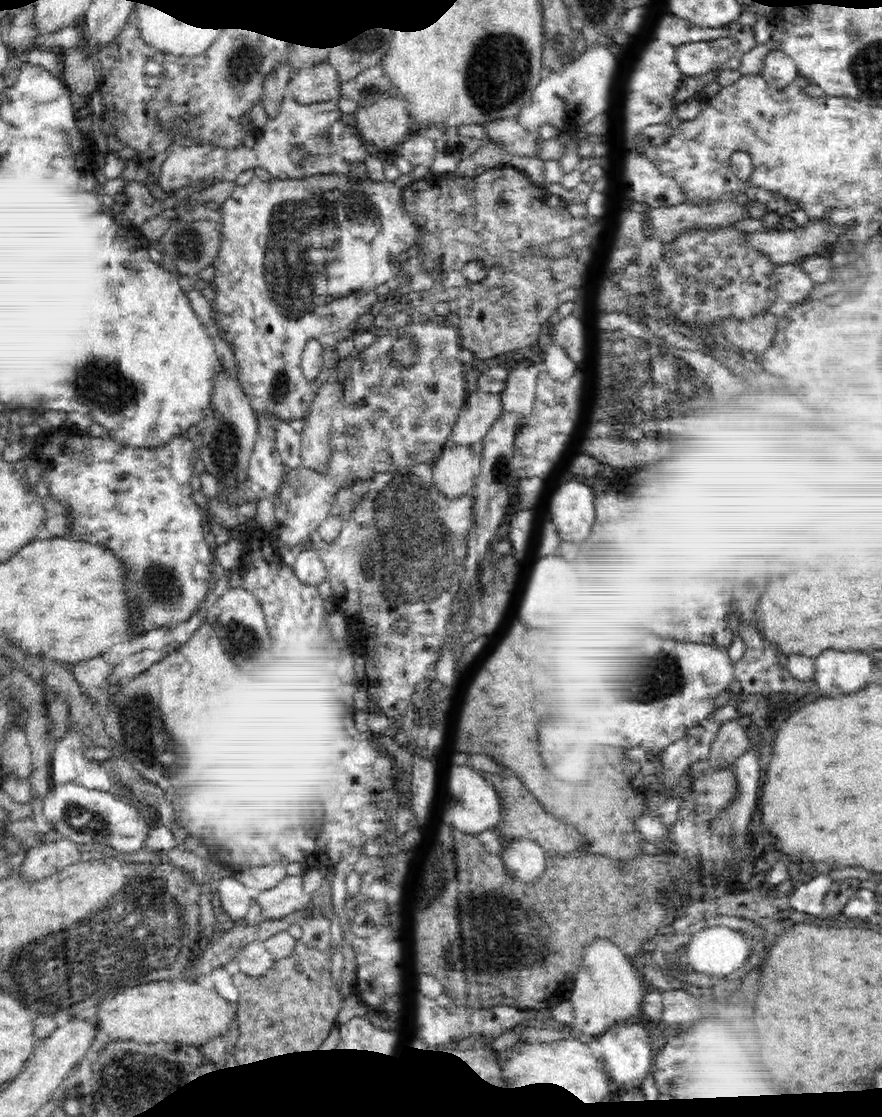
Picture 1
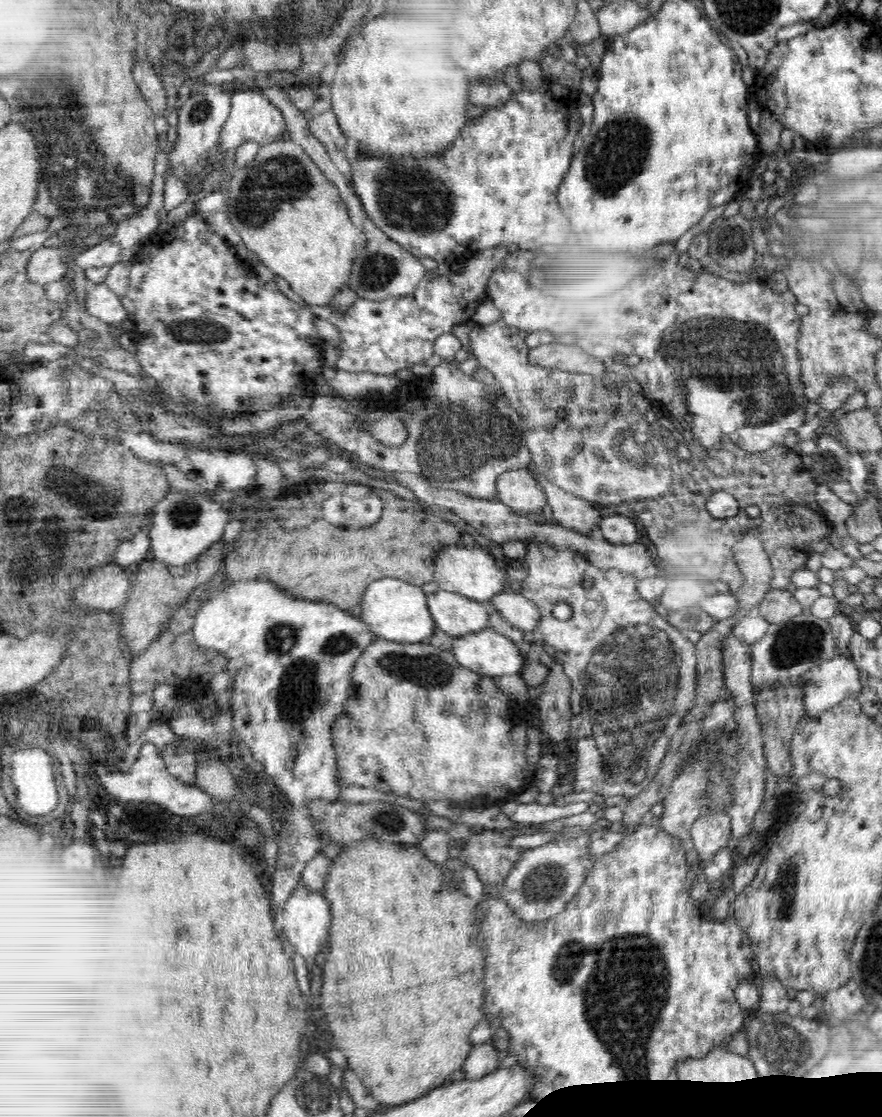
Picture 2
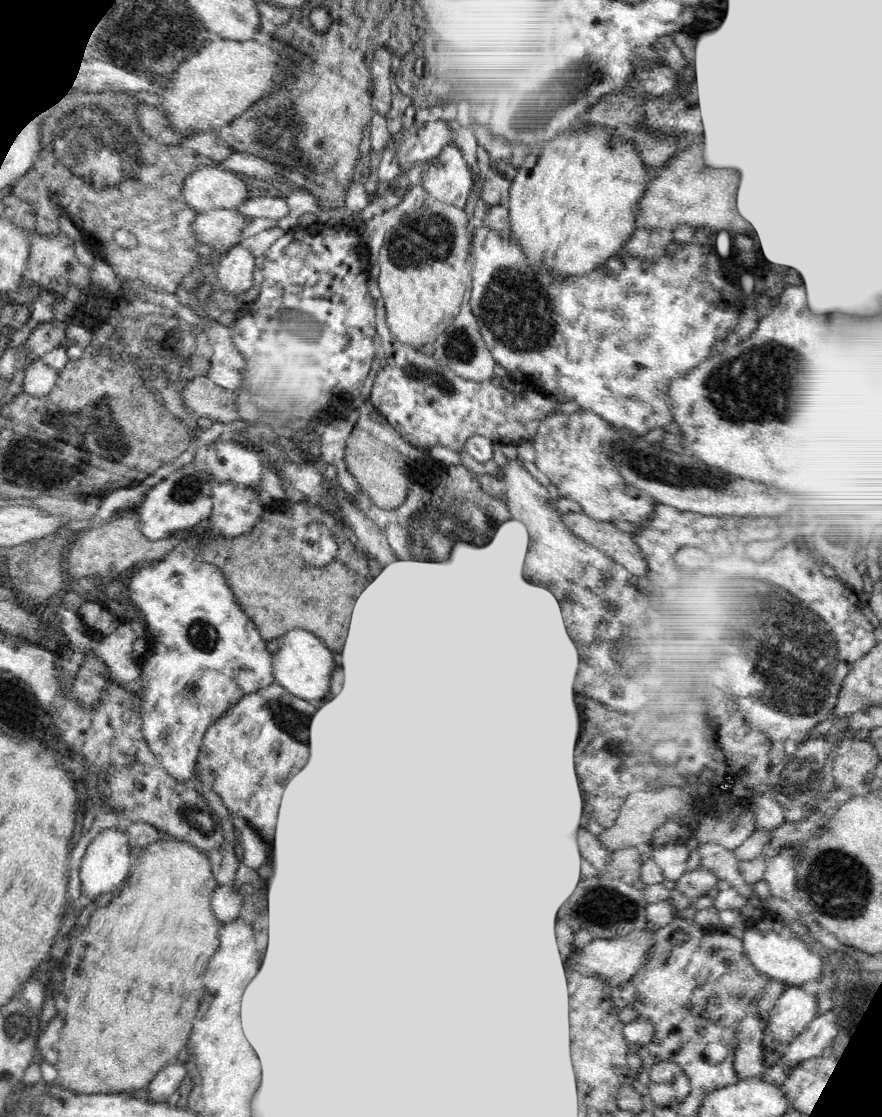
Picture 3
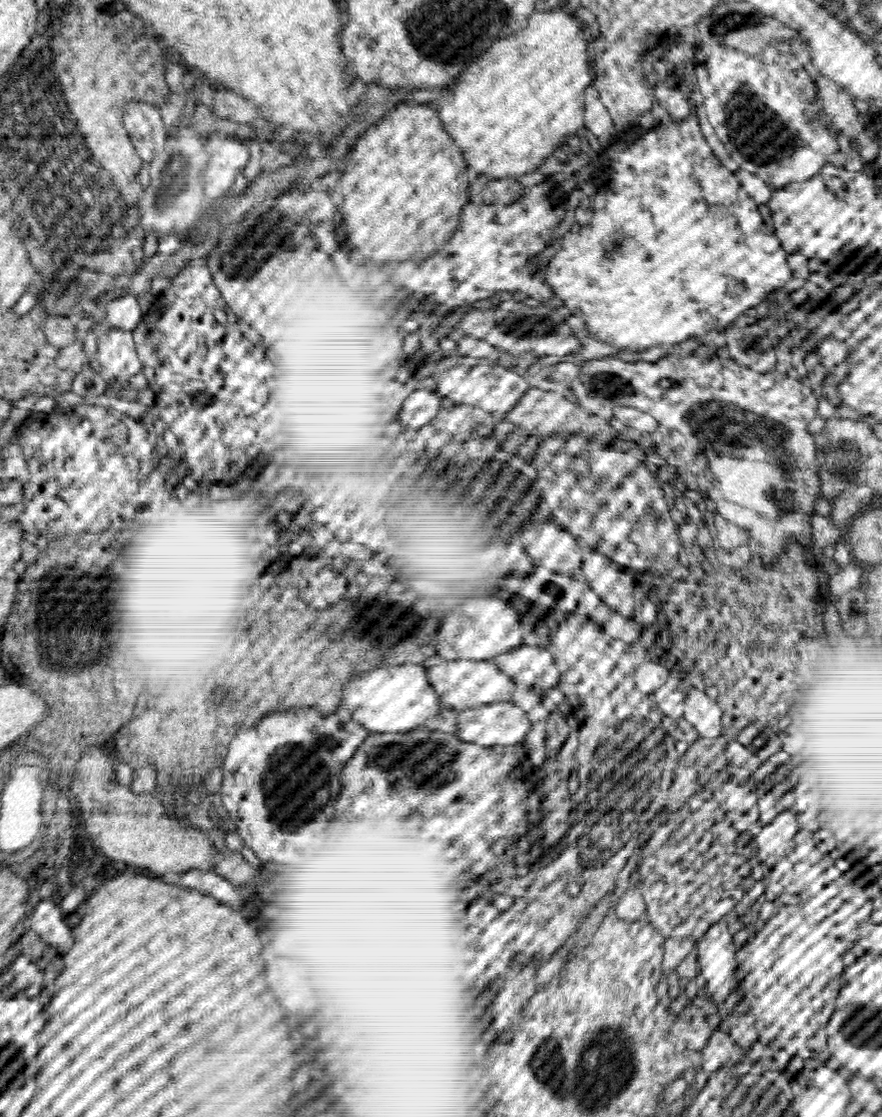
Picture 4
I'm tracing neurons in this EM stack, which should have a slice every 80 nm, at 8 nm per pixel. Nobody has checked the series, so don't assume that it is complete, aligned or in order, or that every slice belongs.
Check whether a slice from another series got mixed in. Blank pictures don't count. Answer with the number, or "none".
none

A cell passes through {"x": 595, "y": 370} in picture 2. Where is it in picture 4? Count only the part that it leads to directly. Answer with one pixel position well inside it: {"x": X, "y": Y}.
{"x": 540, "y": 411}

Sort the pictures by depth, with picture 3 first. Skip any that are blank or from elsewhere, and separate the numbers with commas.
3, 2, 1, 4

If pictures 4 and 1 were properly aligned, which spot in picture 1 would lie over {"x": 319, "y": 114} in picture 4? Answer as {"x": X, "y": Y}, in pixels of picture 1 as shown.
{"x": 14, "y": 684}

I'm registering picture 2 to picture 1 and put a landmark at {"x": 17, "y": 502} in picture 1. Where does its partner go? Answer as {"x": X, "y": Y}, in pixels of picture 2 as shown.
{"x": 505, "y": 73}

